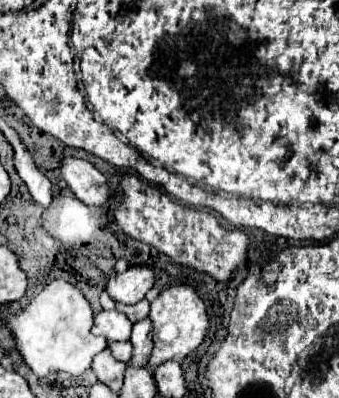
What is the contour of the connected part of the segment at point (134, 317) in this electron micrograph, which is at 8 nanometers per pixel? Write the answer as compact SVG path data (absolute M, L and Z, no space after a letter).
M140 300L138 304L130 304L130 306L116 302L116 310L124 312L124 314L126 314L126 316L128 316L132 322L138 322L138 320L142 320L144 316L148 316L150 302L148 302L148 300Z

